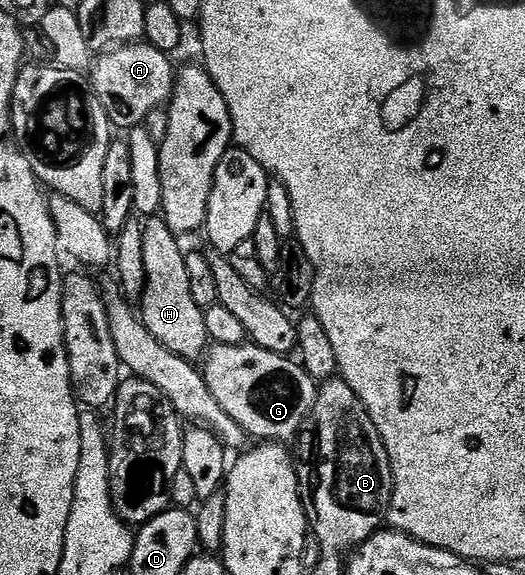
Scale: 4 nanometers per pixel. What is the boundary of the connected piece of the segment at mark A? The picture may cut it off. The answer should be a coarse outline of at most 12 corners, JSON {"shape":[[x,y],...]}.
{"shape":[[147,42],[92,61],[90,83],[117,129],[172,99],[177,69]]}

